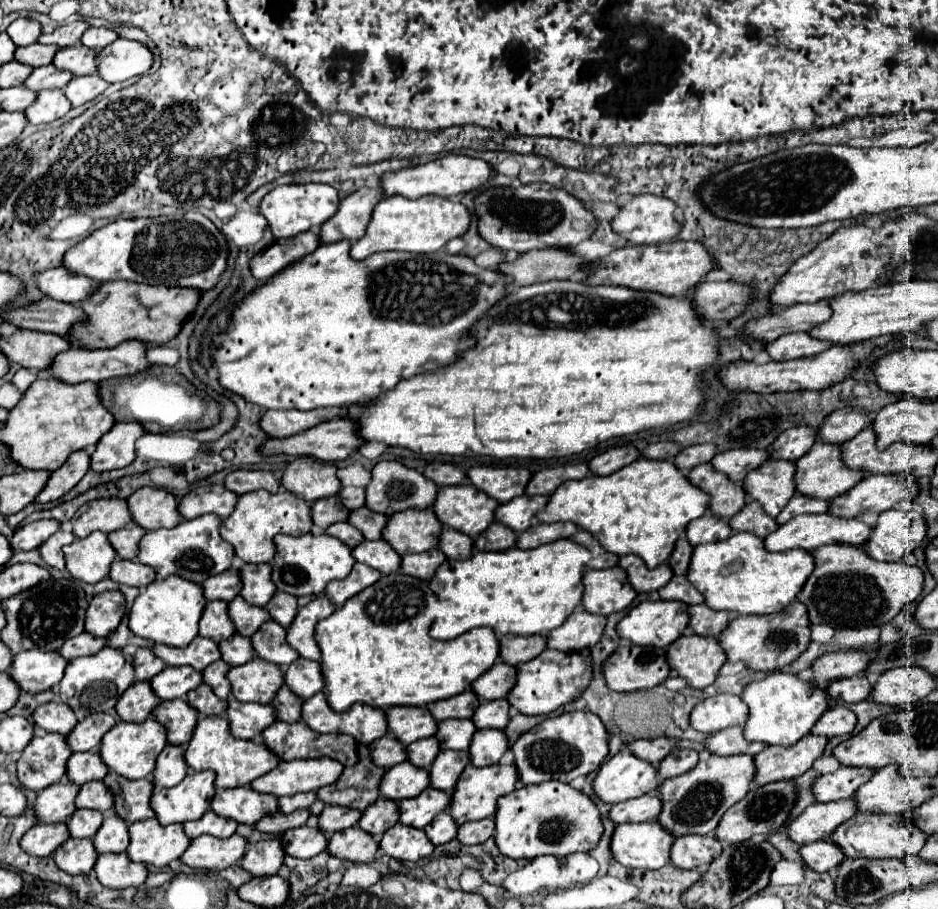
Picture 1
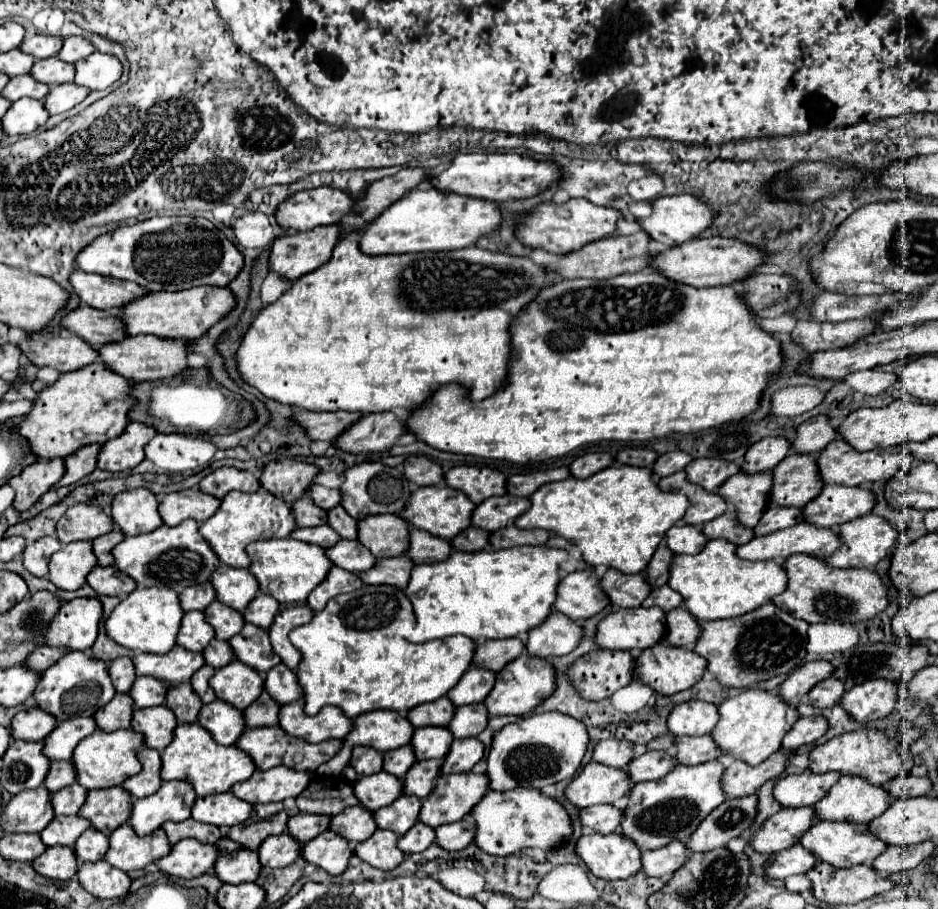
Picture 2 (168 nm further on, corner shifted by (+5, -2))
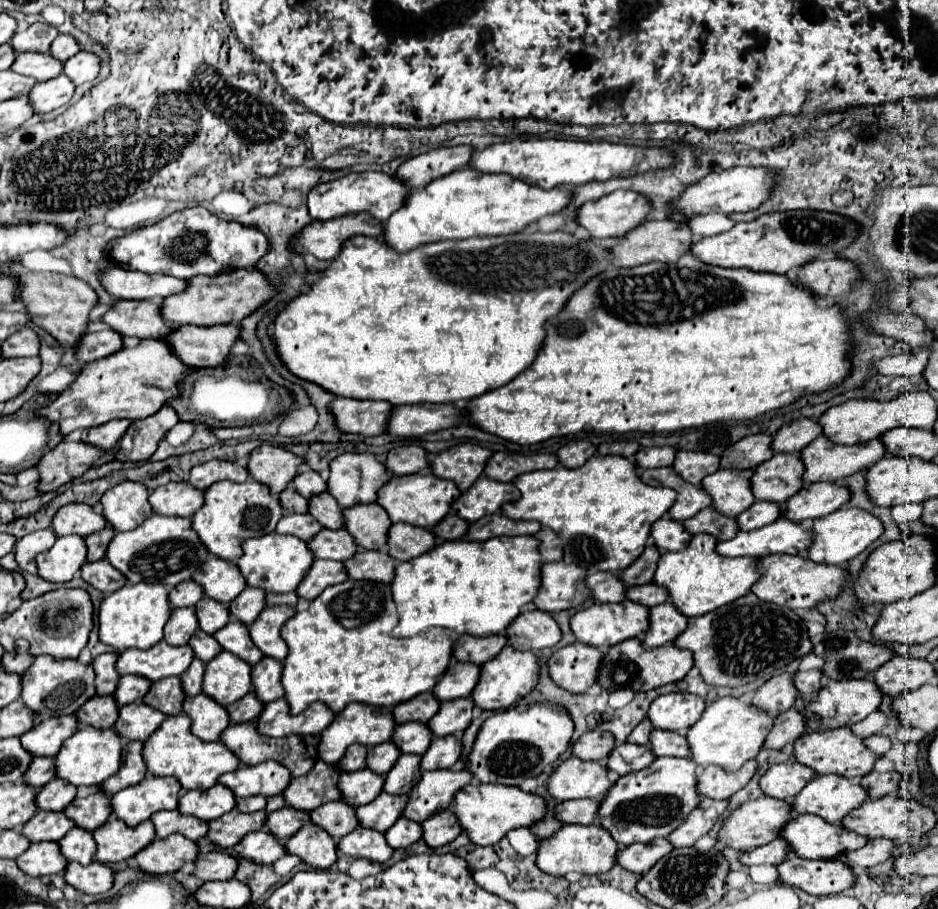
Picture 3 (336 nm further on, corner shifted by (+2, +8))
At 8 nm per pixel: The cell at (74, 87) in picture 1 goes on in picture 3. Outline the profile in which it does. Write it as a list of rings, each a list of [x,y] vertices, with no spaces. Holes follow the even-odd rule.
[[[61,73],[59,77],[37,83],[33,91],[29,93],[29,99],[33,103],[35,113],[49,113],[53,109],[67,105],[73,93],[75,93],[75,83],[67,75]]]

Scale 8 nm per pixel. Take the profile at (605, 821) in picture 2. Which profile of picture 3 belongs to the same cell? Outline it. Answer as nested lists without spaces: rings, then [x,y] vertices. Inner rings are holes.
[[[575,799],[575,801],[563,801],[555,807],[555,819],[561,823],[581,823],[591,825],[599,811],[597,799]]]

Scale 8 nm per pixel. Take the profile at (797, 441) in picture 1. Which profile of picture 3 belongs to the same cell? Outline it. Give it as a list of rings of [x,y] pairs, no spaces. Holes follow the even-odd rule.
[[[767,433],[749,435],[727,447],[721,457],[723,469],[755,469],[773,457],[773,437]]]

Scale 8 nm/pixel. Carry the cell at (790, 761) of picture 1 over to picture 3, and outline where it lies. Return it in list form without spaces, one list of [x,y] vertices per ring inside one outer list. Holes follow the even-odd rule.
[[[755,759],[745,763],[735,773],[725,771],[723,767],[705,767],[699,773],[701,775],[699,791],[701,791],[701,795],[713,797],[713,799],[729,799],[733,793],[737,793],[751,781],[751,777],[757,773],[757,769],[759,769],[759,763]]]

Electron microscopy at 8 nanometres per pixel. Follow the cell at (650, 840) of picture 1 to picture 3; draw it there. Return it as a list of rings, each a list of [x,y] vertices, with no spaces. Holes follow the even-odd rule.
[[[563,825],[553,837],[543,839],[537,853],[537,867],[549,875],[599,875],[607,873],[617,863],[619,845],[611,833],[601,825]]]

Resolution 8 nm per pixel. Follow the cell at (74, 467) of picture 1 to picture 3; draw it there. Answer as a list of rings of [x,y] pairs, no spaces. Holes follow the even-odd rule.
[[[123,419],[121,423],[113,421],[113,423],[105,423],[105,427],[85,429],[83,435],[81,435],[81,441],[89,443],[89,445],[95,445],[101,451],[111,451],[119,443],[119,439],[123,437],[123,433],[127,431],[129,425],[131,425],[131,421]]]

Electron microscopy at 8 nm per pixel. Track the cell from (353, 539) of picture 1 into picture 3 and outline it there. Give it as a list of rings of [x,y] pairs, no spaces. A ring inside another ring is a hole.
[[[305,513],[305,515],[285,515],[279,523],[277,523],[277,533],[285,533],[285,535],[295,535],[303,541],[309,541],[313,535],[317,535],[319,531],[323,531],[325,527],[321,523],[317,523],[317,519],[313,519],[313,515]]]

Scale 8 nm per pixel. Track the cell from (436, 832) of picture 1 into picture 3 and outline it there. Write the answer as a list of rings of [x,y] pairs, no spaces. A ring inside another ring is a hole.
[[[401,817],[387,833],[387,843],[393,849],[405,849],[409,845],[413,845],[415,841],[419,841],[423,837],[423,827],[417,821],[411,821],[407,817]]]

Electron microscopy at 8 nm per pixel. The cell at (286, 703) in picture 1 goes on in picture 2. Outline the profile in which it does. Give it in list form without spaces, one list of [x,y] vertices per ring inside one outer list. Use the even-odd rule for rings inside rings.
[[[264,691],[254,705],[250,705],[244,713],[244,723],[248,727],[264,727],[264,725],[278,725],[278,703],[272,701],[272,697]]]

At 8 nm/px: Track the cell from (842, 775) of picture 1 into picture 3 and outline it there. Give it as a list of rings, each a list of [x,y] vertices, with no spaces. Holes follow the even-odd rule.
[[[785,761],[779,765],[773,765],[759,781],[761,789],[765,795],[783,799],[783,801],[793,801],[793,797],[805,787],[811,779],[815,777],[815,771],[801,765],[799,761]]]

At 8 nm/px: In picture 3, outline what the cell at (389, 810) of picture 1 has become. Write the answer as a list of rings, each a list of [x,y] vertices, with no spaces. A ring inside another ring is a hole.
[[[333,801],[311,811],[311,819],[315,825],[321,825],[325,831],[329,831],[329,835],[341,839],[359,827],[355,811],[357,809],[345,801]]]

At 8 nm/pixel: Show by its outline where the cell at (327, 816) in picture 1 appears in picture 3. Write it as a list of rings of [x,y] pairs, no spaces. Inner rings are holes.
[[[283,807],[269,815],[267,829],[273,831],[273,835],[277,835],[285,843],[289,839],[289,835],[295,835],[307,823],[311,823],[311,813],[299,811],[293,807]]]

